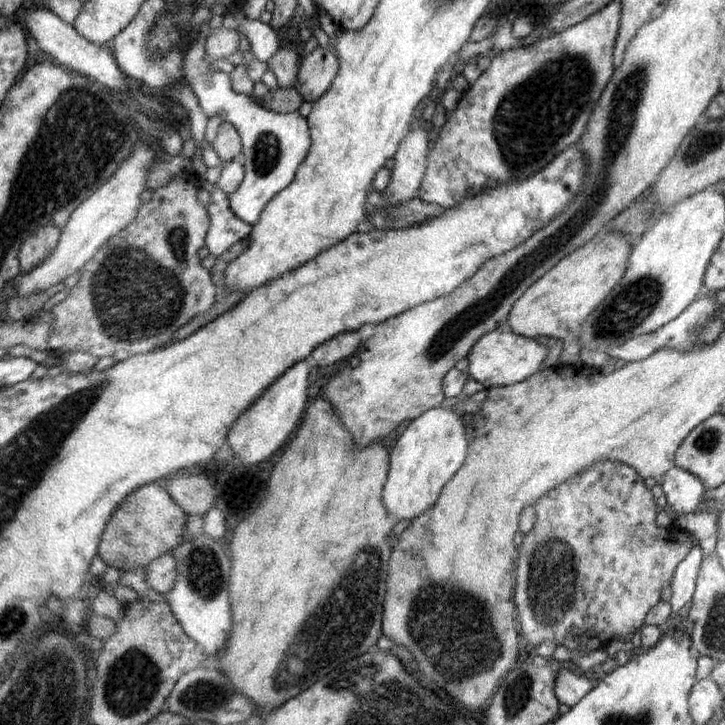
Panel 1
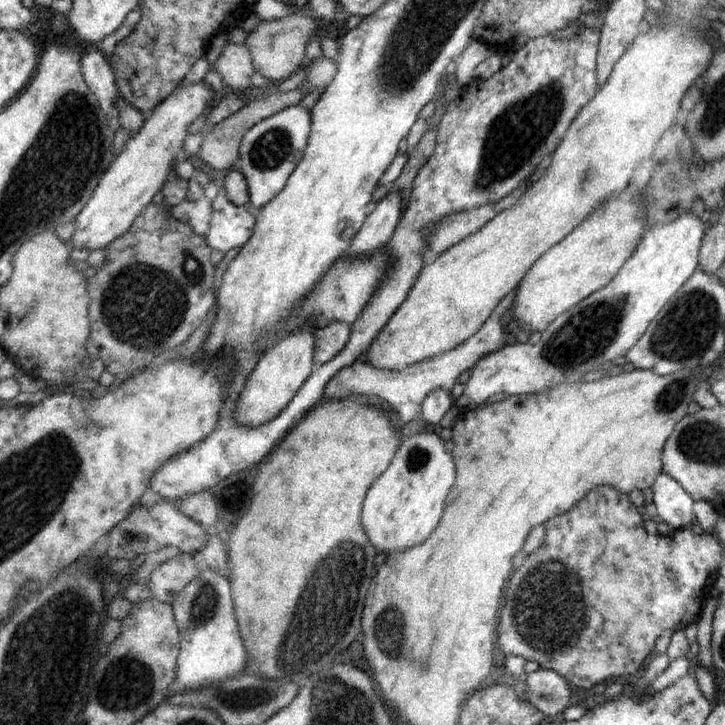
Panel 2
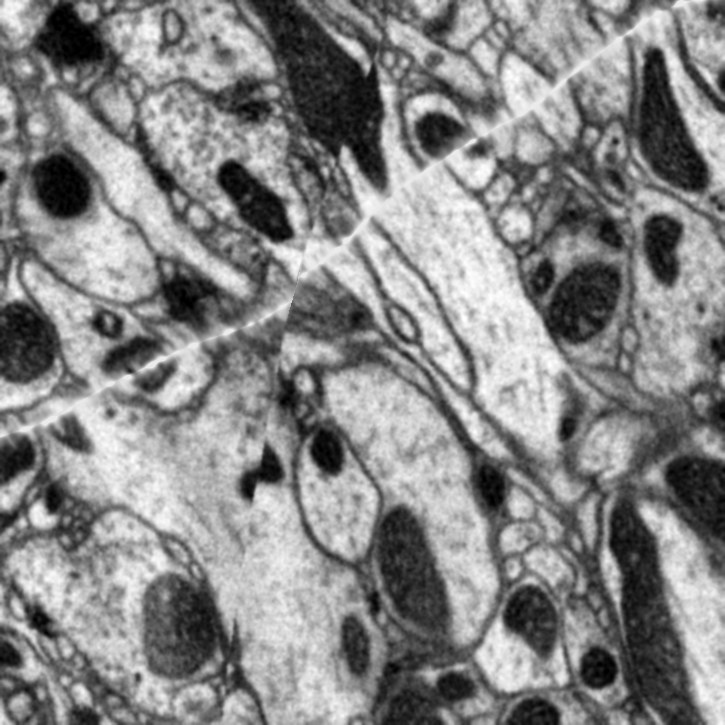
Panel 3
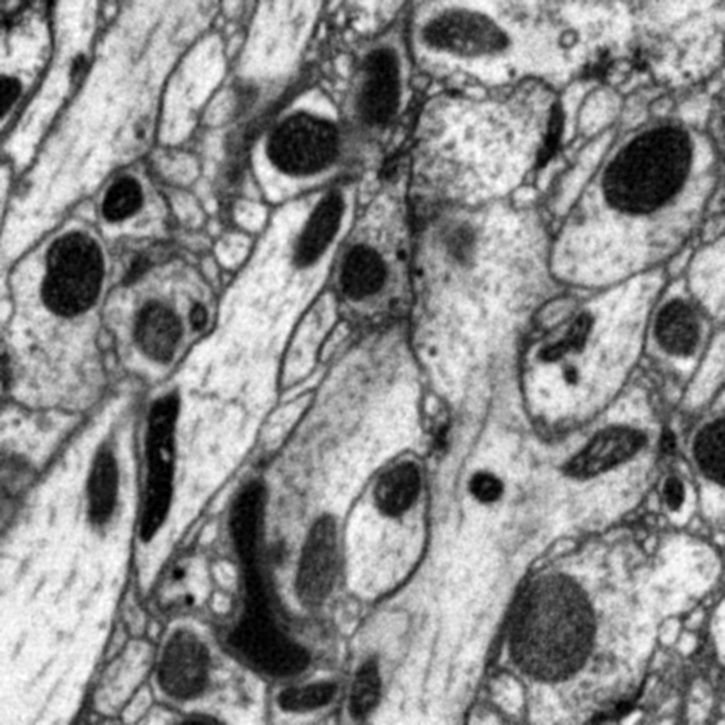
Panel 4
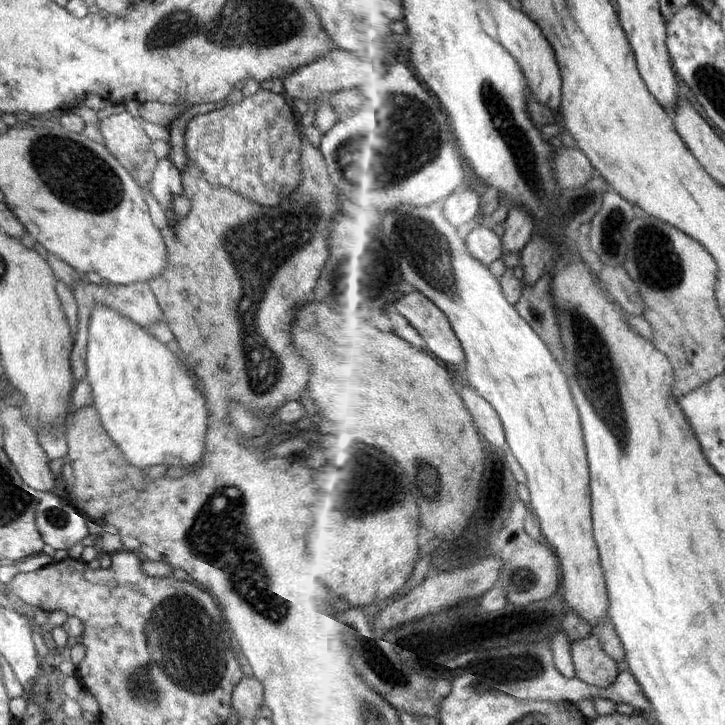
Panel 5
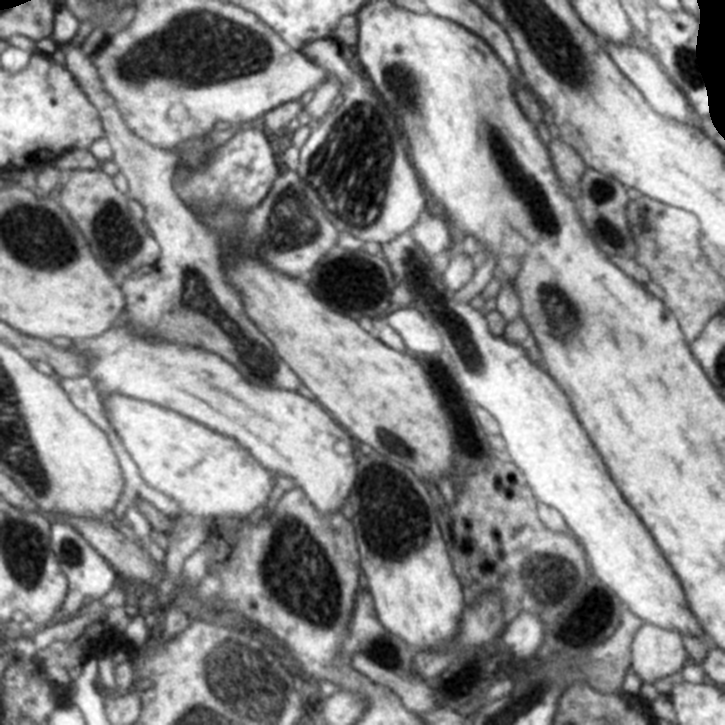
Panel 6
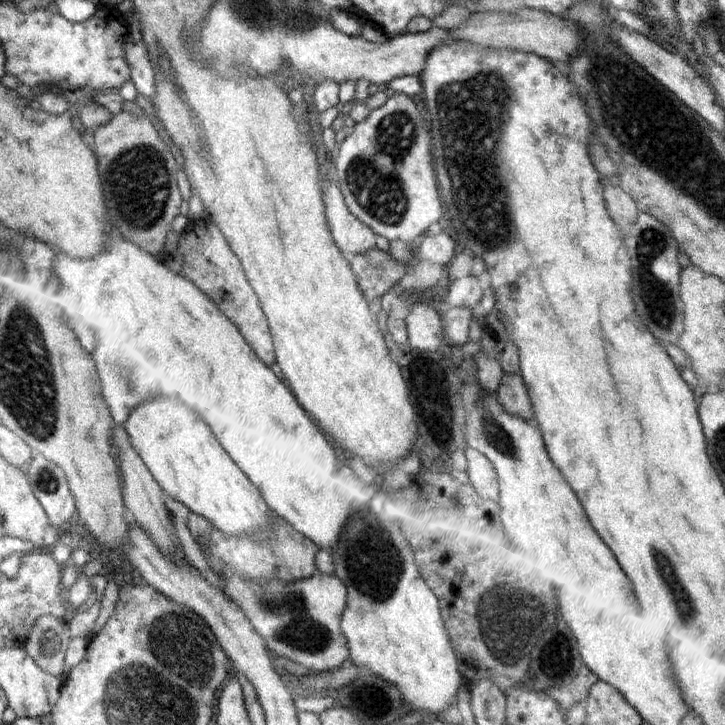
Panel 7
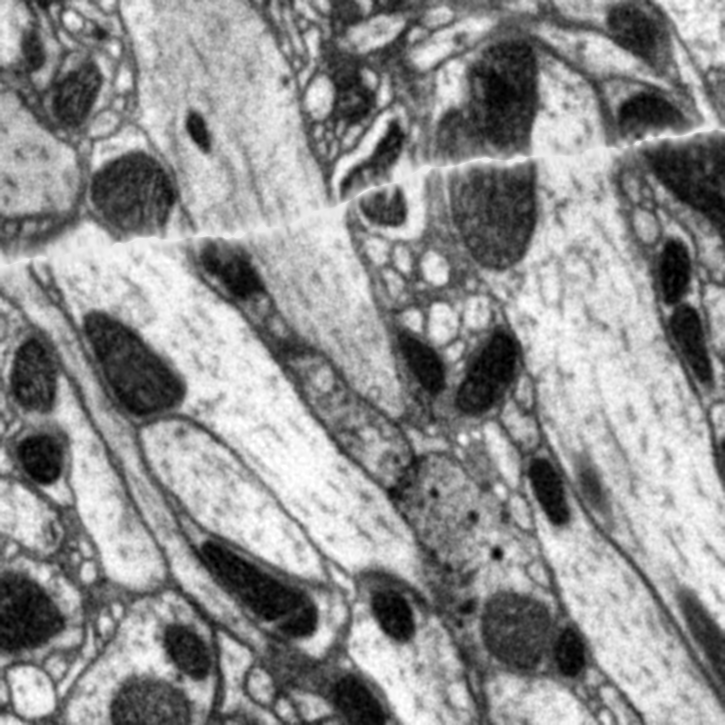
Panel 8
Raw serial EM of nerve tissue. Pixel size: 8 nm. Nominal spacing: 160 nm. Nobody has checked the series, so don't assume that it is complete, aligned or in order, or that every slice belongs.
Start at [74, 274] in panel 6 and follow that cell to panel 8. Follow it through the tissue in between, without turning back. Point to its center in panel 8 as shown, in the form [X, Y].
[9, 160]

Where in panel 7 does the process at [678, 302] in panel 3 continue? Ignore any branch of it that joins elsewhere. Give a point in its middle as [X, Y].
[707, 338]

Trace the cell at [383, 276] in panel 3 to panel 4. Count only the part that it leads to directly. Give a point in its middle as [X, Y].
[301, 357]

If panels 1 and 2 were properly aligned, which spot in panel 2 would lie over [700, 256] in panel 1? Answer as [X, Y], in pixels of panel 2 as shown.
[695, 250]

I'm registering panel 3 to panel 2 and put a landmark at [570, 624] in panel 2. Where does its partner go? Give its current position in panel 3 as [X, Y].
[158, 633]

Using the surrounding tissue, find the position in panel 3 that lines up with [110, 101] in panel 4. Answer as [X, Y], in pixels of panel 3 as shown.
[624, 90]

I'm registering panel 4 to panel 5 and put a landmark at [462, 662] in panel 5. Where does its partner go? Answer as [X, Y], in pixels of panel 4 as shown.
[248, 683]

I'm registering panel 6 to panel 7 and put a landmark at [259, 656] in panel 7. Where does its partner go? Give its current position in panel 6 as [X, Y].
[320, 680]

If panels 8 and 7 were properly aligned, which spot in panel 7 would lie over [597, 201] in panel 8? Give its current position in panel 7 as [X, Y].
[586, 199]

